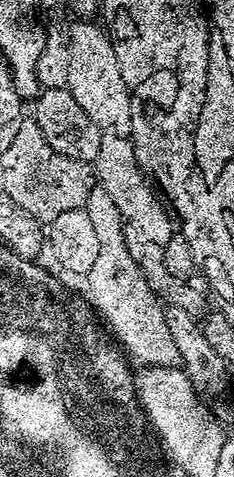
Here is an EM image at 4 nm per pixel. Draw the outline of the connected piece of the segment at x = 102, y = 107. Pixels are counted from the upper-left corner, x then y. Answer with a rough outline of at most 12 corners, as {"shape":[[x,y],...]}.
{"shape":[[91,19],[67,33],[68,89],[105,133],[131,137],[132,92],[113,37]]}

